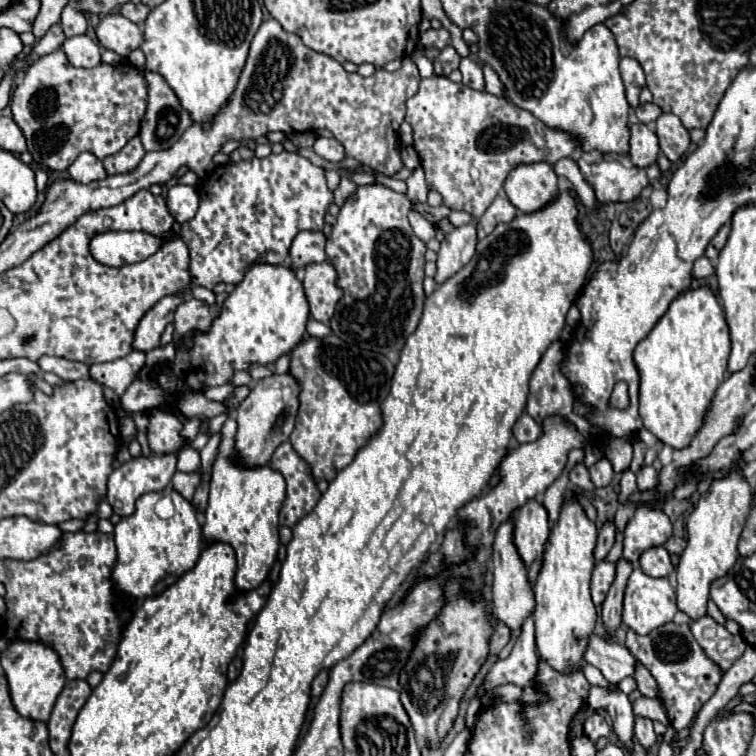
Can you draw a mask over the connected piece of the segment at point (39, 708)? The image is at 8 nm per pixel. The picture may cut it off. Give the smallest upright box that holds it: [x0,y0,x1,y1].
[1,640,65,722]

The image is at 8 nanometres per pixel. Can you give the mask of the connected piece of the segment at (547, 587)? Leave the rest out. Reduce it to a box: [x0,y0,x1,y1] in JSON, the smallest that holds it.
[533,490,597,672]

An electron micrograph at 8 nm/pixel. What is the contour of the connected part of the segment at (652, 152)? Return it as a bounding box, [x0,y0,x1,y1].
[629,124,659,168]

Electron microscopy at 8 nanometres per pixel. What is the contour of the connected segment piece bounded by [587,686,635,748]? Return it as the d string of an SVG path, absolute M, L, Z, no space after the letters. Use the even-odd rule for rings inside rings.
M593 686L589 690L587 702L595 710L607 710L607 714L613 720L613 728L615 728L621 744L625 748L629 748L631 738L633 738L635 714L633 714L633 708L631 708L631 702L629 702L627 694L623 694L617 686L609 686L609 688Z

